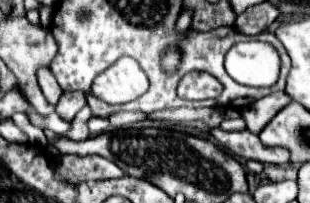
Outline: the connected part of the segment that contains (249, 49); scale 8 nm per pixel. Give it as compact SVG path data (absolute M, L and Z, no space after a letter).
M262 40L234 44L226 54L226 72L244 86L270 87L280 74L280 56Z

